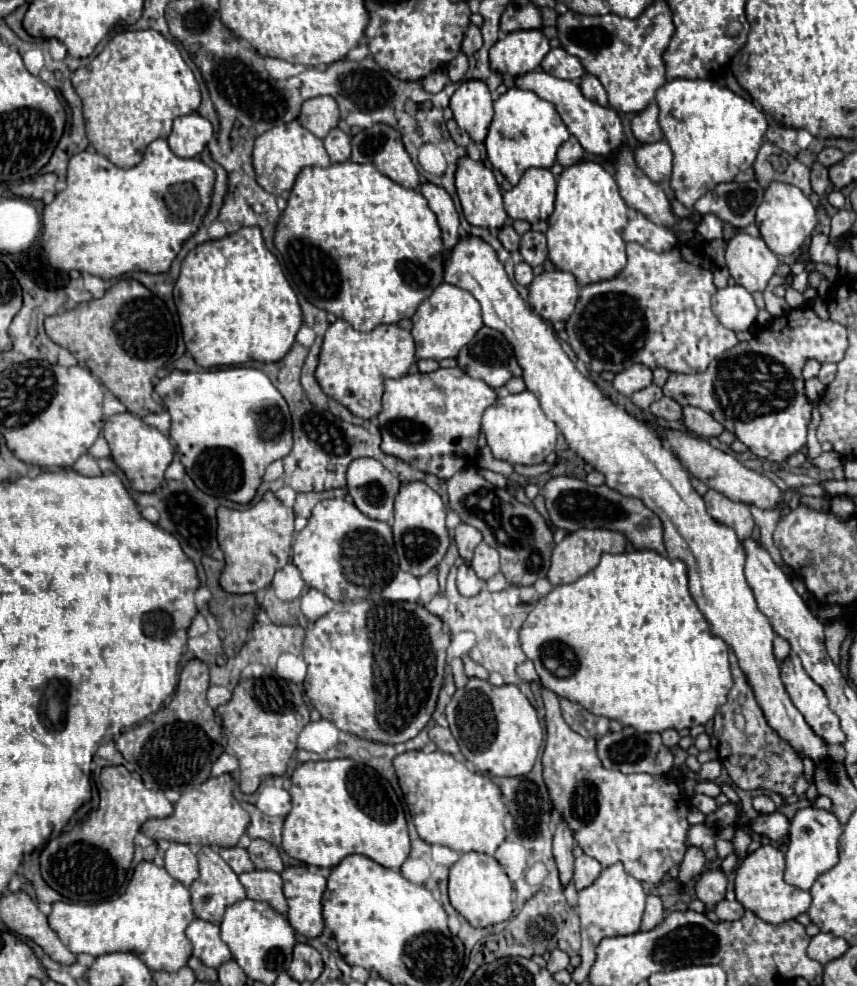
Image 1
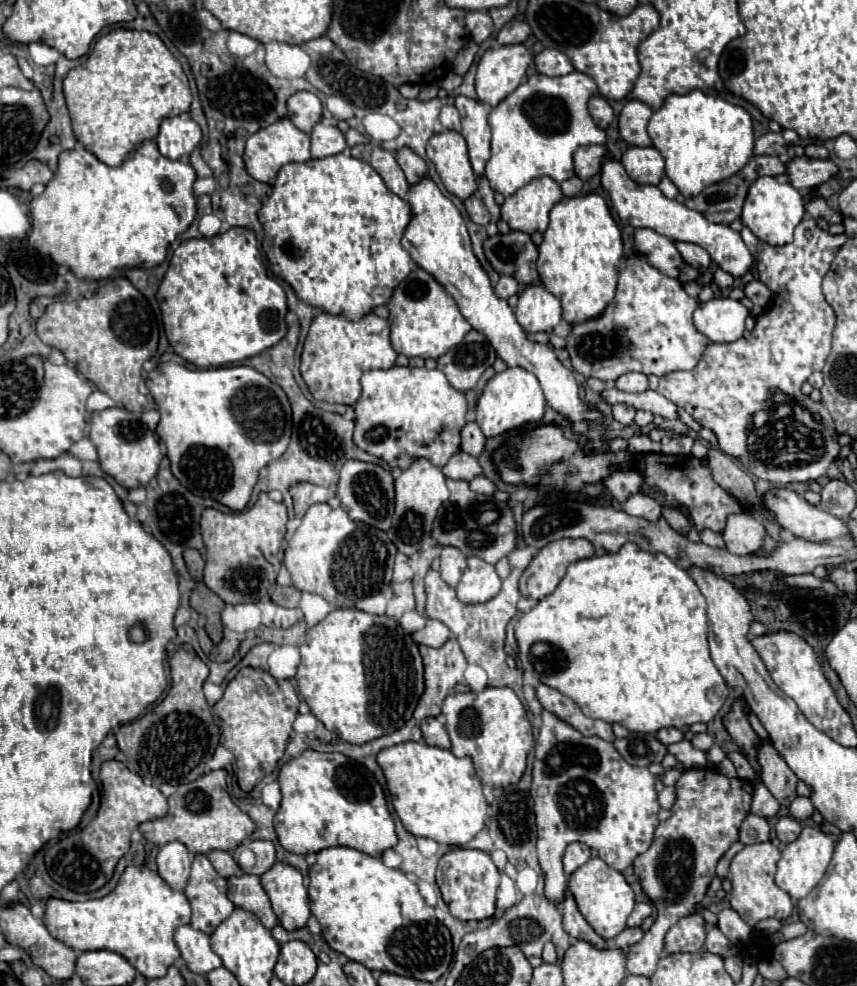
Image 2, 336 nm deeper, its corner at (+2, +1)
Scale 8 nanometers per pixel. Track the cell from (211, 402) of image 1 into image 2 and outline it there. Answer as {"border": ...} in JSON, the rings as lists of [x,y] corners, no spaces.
{"border":[[[175,361],[159,363],[147,375],[147,387],[161,413],[157,435],[167,447],[173,475],[195,495],[209,497],[233,511],[245,509],[259,471],[273,459],[281,457],[291,437],[291,407],[283,389],[271,383],[253,367],[235,365],[219,369],[187,369]]]}

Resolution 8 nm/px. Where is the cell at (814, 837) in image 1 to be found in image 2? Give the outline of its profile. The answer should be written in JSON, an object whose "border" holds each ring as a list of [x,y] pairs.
{"border":[[[811,825],[803,827],[801,835],[799,835],[793,843],[785,845],[785,849],[783,849],[781,859],[779,859],[779,863],[777,863],[775,883],[777,883],[783,891],[787,891],[793,901],[803,899],[805,895],[809,895],[809,891],[811,891],[811,889],[821,881],[821,877],[825,875],[825,869],[827,869],[827,865],[829,865],[829,861],[831,861],[833,845],[835,845],[833,839],[831,839],[827,833],[823,833],[819,827],[811,827]]]}

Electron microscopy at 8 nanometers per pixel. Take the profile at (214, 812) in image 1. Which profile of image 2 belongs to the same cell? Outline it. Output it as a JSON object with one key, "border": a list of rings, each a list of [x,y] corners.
{"border":[[[223,769],[211,771],[193,783],[179,785],[177,791],[169,797],[169,813],[161,819],[145,821],[139,825],[139,831],[147,841],[155,845],[165,845],[169,841],[181,841],[191,853],[209,853],[213,849],[233,851],[241,845],[255,829],[255,823],[247,813],[243,813],[225,791],[225,777]]]}

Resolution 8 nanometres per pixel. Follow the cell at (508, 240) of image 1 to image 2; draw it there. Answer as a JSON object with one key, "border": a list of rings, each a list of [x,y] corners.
{"border":[[[479,193],[471,195],[471,197],[465,201],[465,207],[467,207],[467,213],[469,213],[469,217],[471,217],[473,223],[477,223],[477,225],[487,225],[487,223],[491,221],[491,215],[489,215],[487,207],[483,205]]]}

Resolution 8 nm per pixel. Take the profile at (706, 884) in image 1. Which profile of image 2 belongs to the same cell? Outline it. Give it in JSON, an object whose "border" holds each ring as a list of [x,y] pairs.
{"border":[[[699,913],[681,917],[665,935],[665,951],[697,953],[705,943],[705,919]]]}

